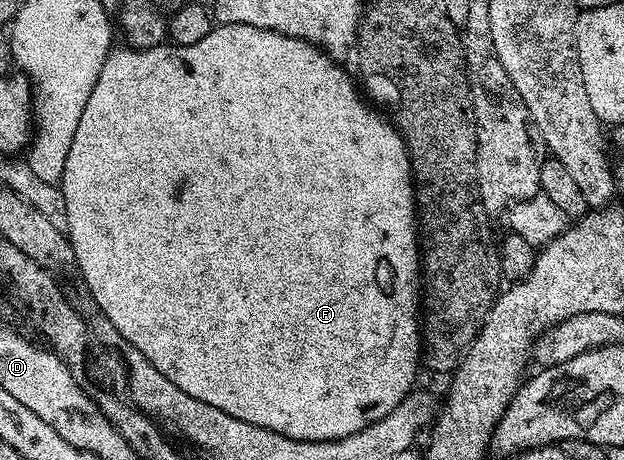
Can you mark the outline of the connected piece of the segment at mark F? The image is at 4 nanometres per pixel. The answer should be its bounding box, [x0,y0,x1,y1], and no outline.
[61,23,421,441]

